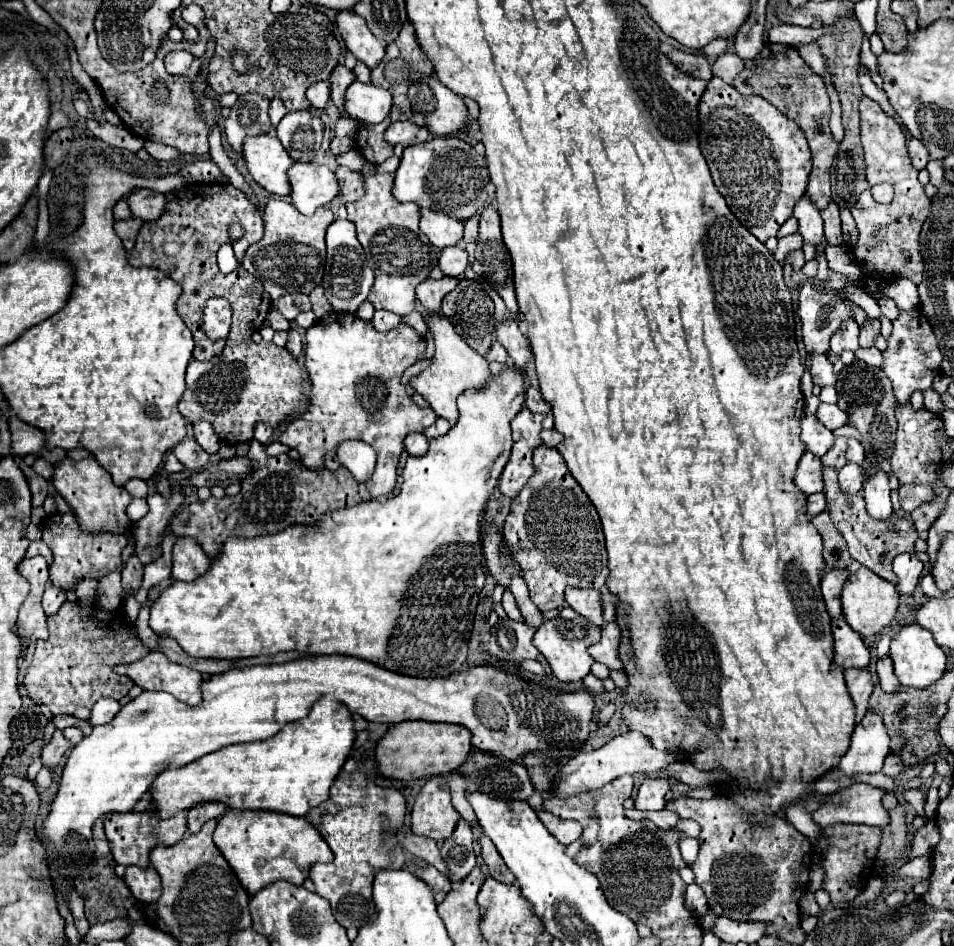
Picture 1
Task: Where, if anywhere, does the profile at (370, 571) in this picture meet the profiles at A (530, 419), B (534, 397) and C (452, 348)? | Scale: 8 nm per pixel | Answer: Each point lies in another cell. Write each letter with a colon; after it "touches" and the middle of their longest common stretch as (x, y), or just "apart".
A: touches (511, 444)
B: touches (525, 395)
C: touches (464, 391)

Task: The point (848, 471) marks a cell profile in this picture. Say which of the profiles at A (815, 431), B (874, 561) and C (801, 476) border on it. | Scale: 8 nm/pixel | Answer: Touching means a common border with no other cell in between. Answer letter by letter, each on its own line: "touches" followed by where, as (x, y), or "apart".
A: apart
B: touches (841, 489)
C: apart

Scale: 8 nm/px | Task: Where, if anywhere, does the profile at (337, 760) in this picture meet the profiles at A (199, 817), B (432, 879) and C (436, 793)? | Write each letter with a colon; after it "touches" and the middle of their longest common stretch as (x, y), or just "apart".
A: touches (210, 800)
B: apart
C: apart

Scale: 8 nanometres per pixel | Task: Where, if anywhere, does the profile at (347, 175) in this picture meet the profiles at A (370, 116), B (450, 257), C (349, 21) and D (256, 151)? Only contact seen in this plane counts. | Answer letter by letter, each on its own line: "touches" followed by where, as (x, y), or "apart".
A: apart
B: apart
C: apart
D: apart

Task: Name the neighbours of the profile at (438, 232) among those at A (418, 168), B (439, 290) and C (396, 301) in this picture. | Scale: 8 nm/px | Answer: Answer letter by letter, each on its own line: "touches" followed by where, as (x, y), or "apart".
A: touches (444, 213)
B: apart
C: touches (424, 233)

